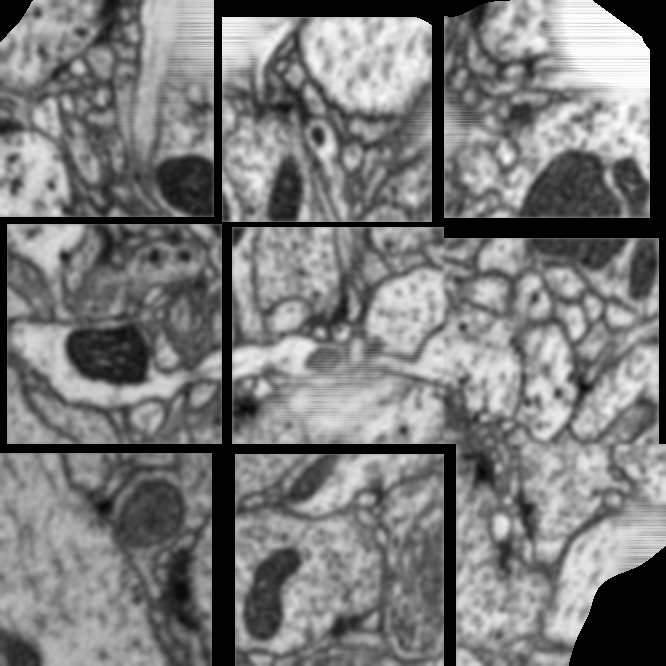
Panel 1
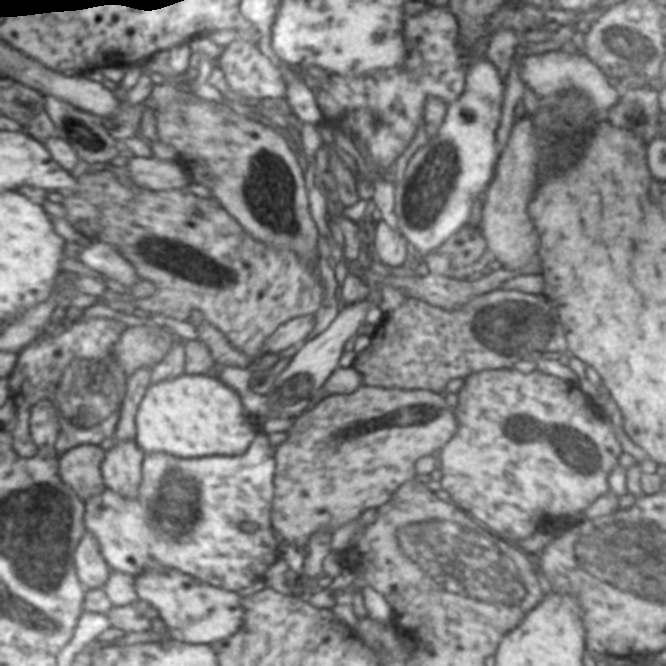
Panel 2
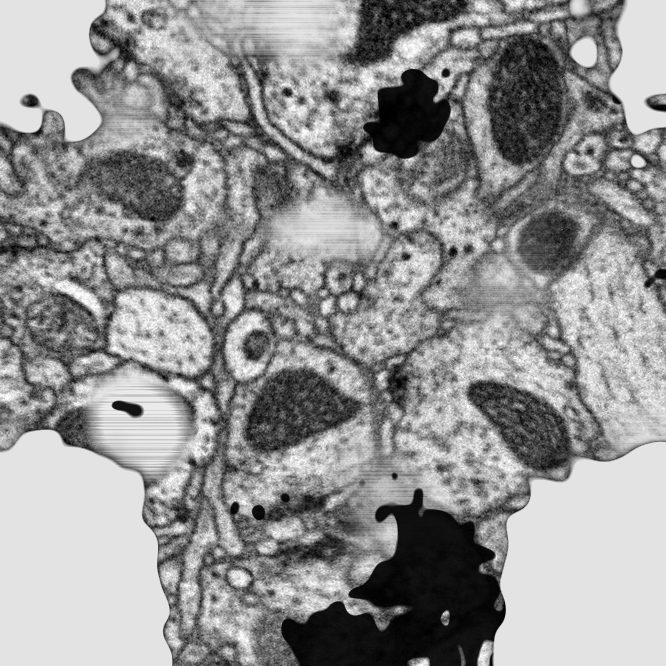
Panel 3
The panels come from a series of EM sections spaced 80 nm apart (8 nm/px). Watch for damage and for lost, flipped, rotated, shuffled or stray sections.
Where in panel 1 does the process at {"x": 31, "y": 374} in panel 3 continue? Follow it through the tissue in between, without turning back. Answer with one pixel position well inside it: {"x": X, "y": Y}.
{"x": 506, "y": 250}

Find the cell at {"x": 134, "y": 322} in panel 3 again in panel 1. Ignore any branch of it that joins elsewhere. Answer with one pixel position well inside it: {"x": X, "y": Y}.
{"x": 409, "y": 308}

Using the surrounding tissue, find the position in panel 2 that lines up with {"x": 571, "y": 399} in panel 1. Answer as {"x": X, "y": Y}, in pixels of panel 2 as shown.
{"x": 183, "y": 632}

